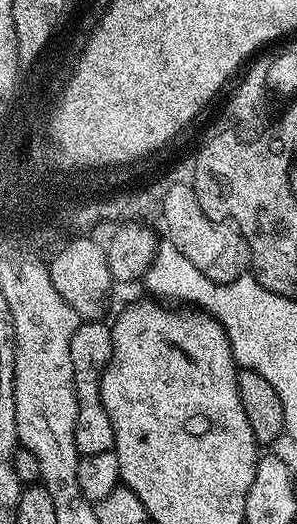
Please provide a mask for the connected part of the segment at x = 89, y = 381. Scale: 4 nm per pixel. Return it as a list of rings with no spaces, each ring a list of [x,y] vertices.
[[[82,321],[71,337],[71,365],[73,384],[77,394],[77,416],[75,417],[75,445],[78,456],[91,453],[107,453],[113,449],[115,433],[111,429],[111,417],[103,409],[101,400],[101,375],[113,352],[113,332],[105,321]]]

